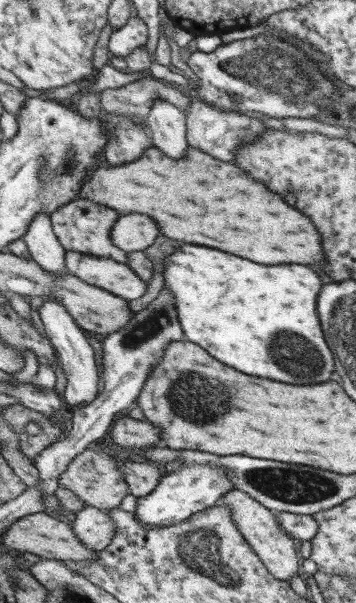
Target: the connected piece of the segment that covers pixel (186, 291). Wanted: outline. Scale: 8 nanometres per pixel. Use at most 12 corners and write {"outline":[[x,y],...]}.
{"outline":[[182,244],[166,262],[186,340],[286,384],[334,370],[322,280]]}

